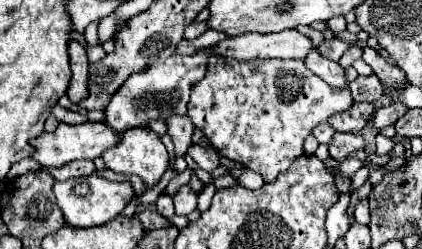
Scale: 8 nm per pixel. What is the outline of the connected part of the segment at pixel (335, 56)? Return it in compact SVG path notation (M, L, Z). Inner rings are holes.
M334 38L330 42L324 39L317 50L322 56L326 56L329 59L338 62L341 56L352 46L359 46L363 48L363 46L367 46L367 44L360 40L356 40L354 44L348 44L337 38Z

